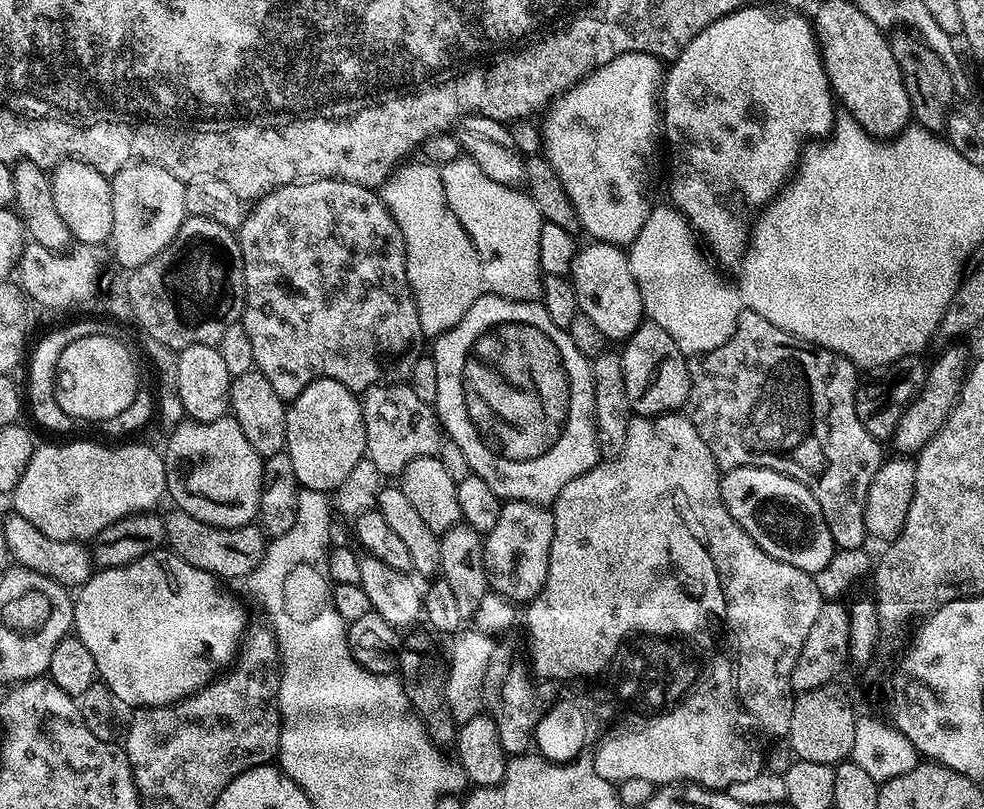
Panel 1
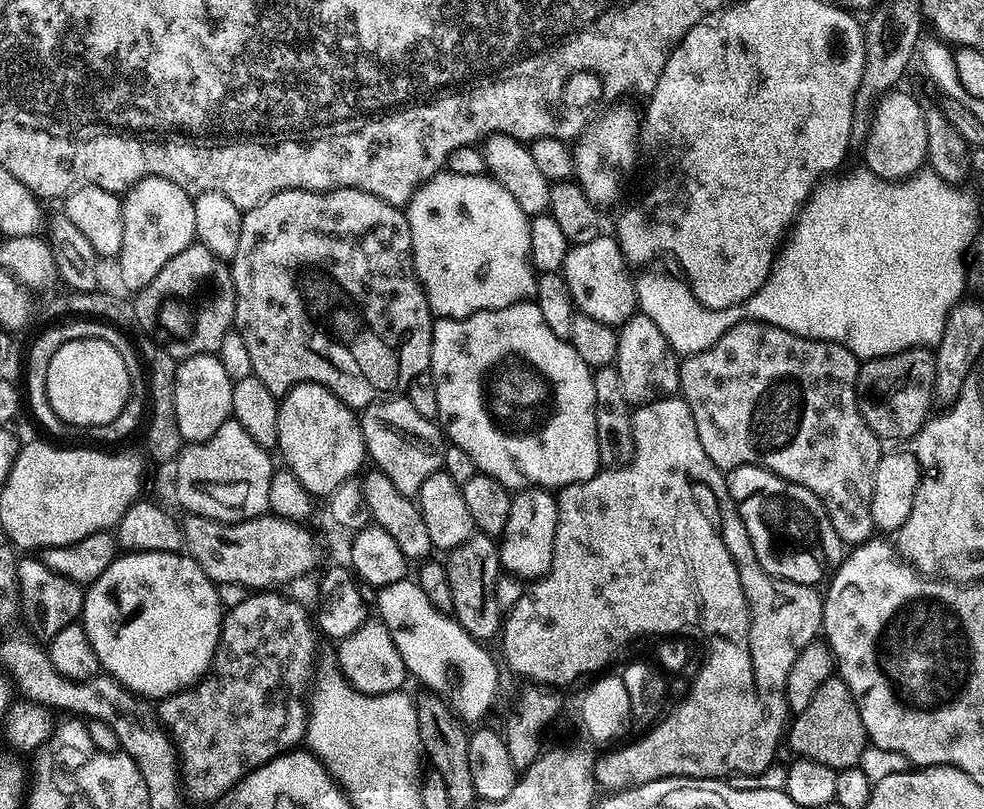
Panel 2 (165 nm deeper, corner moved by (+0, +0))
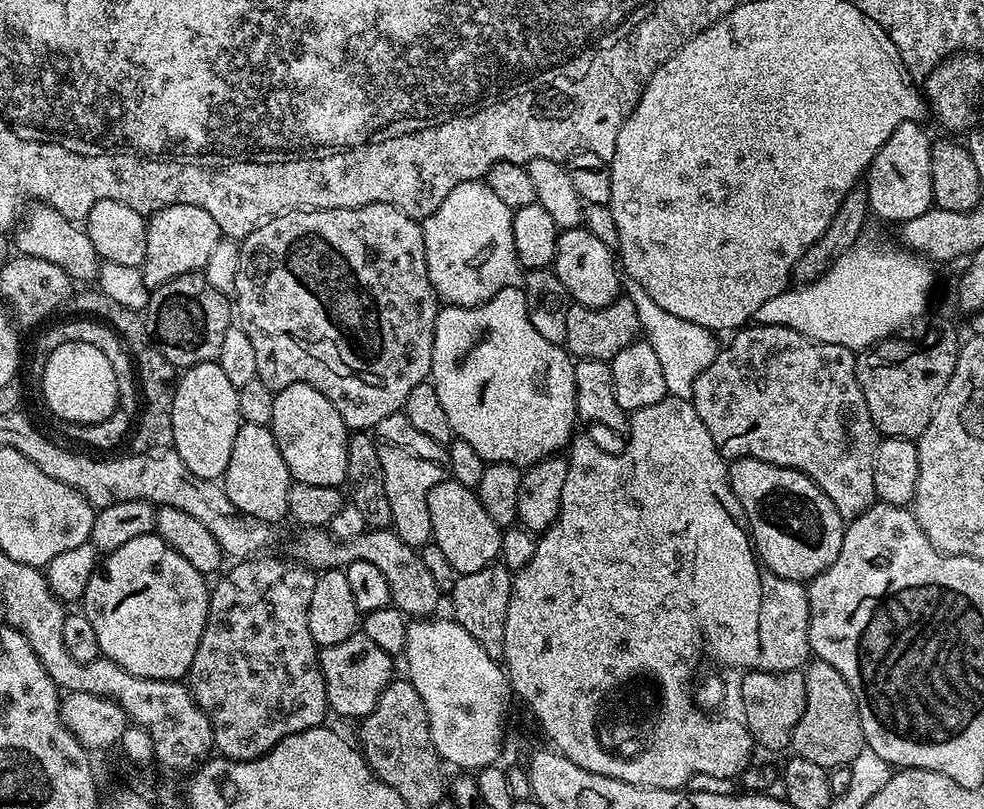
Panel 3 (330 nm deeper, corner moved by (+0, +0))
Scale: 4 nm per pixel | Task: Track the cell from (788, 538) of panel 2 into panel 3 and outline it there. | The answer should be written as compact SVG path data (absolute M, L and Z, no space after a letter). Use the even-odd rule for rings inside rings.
M743 456L741 460L733 460L728 464L728 481L740 503L740 511L752 537L754 551L761 565L769 568L774 575L787 580L811 582L838 558L838 550L842 550L844 541L845 517L840 515L834 502L830 502L830 498L826 498L823 490L806 474L797 472L795 468L762 462L753 456Z

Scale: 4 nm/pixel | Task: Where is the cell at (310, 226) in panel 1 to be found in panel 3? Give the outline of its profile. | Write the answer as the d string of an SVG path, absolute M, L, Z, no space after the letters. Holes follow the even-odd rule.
M367 204L361 208L303 208L273 216L239 241L238 278L234 282L234 316L238 326L254 346L257 362L256 379L266 382L272 392L278 393L286 386L309 384L314 386L338 410L349 430L372 430L382 418L403 409L406 398L414 386L425 383L432 375L434 326L442 304L430 282L426 266L424 229L393 204Z

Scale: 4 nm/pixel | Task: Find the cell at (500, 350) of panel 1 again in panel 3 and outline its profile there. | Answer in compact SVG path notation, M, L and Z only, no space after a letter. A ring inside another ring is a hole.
M519 287L498 290L494 298L477 308L444 306L436 315L430 383L438 390L438 399L450 417L453 433L470 442L487 463L506 462L523 470L569 447L578 425L575 369L573 357L561 345L546 342L534 330L526 298Z

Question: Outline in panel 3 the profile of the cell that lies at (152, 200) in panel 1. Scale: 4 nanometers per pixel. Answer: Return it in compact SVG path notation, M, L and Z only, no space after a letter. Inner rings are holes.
M165 204L151 213L146 220L146 256L142 265L144 280L149 289L184 276L188 272L199 273L206 266L214 246L222 239L218 222L202 210L202 206L189 204Z

